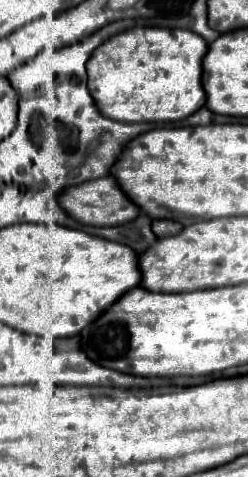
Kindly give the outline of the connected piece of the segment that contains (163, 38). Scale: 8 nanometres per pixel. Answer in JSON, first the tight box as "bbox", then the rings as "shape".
{"bbox":[88,27,208,123],"shape":[[[136,27],[116,33],[104,41],[88,59],[88,89],[102,115],[124,123],[152,123],[152,121],[180,121],[196,113],[206,93],[202,89],[202,59],[208,51],[208,43],[188,29],[164,29],[164,27]]]}

